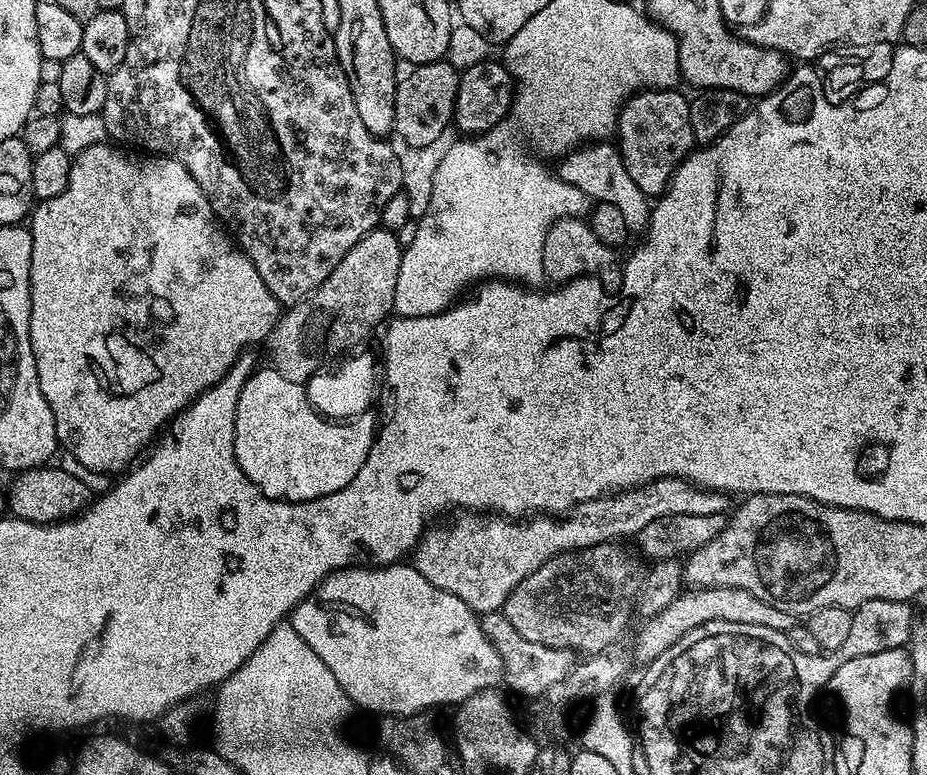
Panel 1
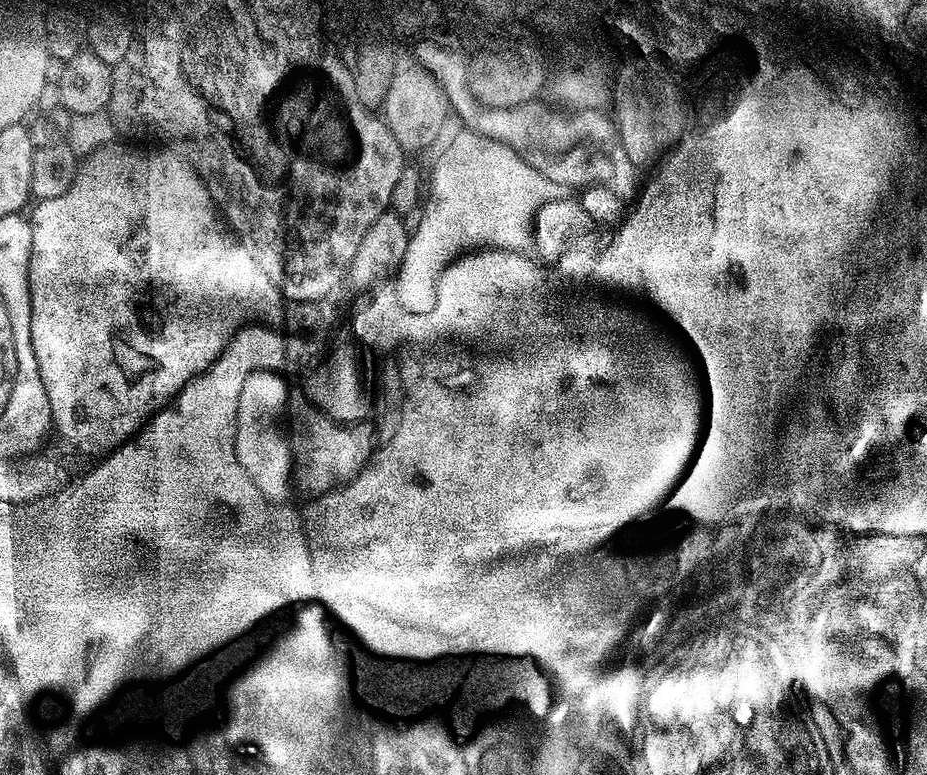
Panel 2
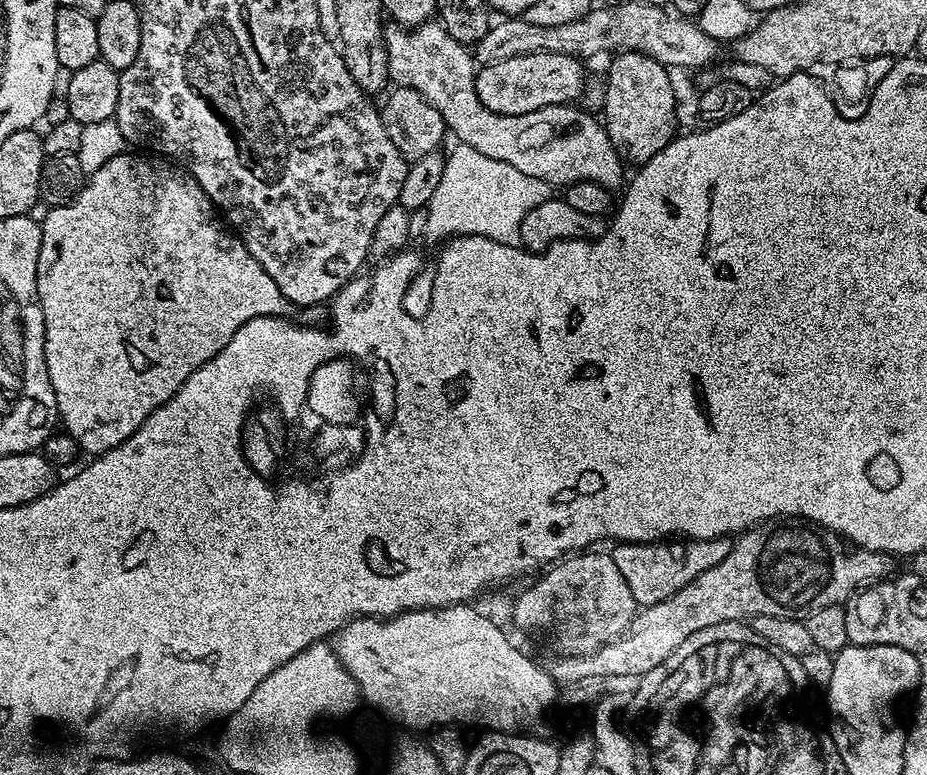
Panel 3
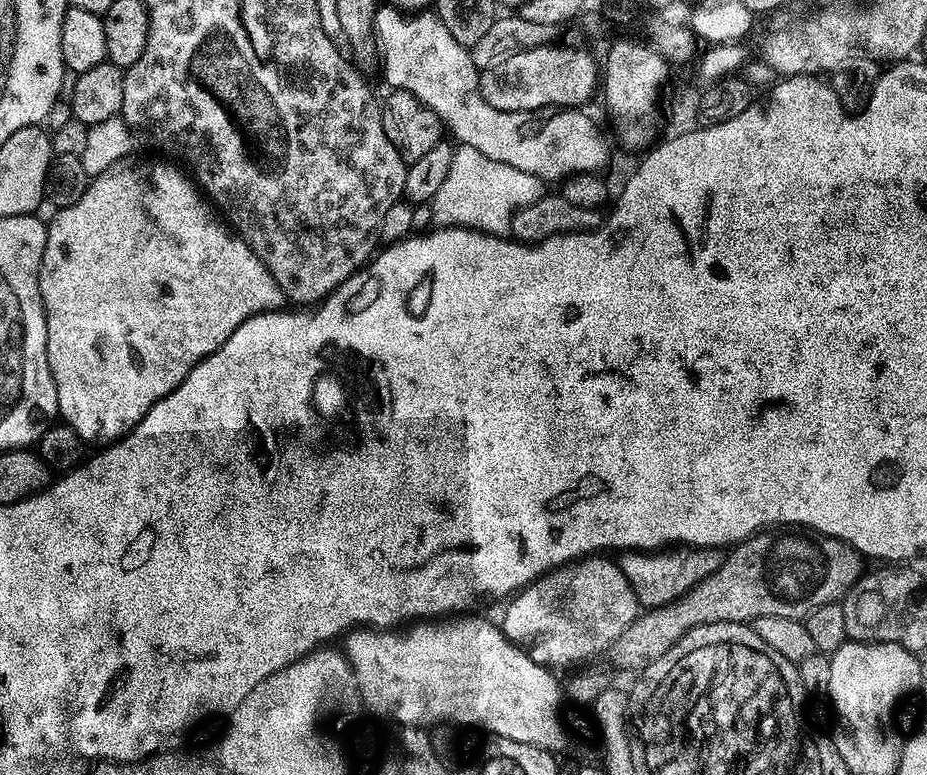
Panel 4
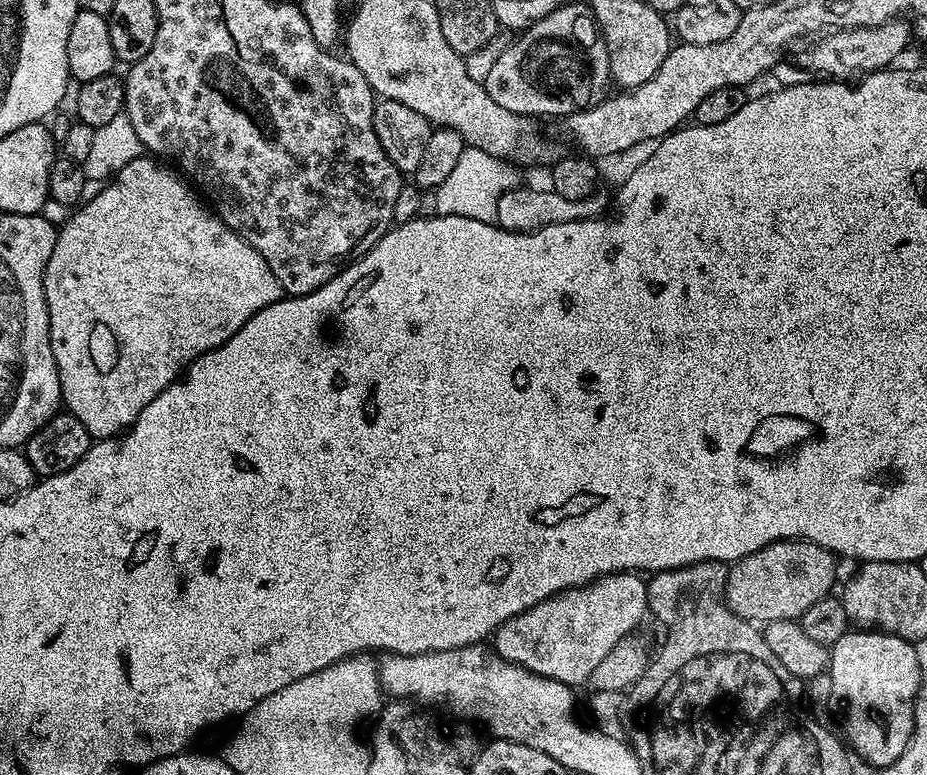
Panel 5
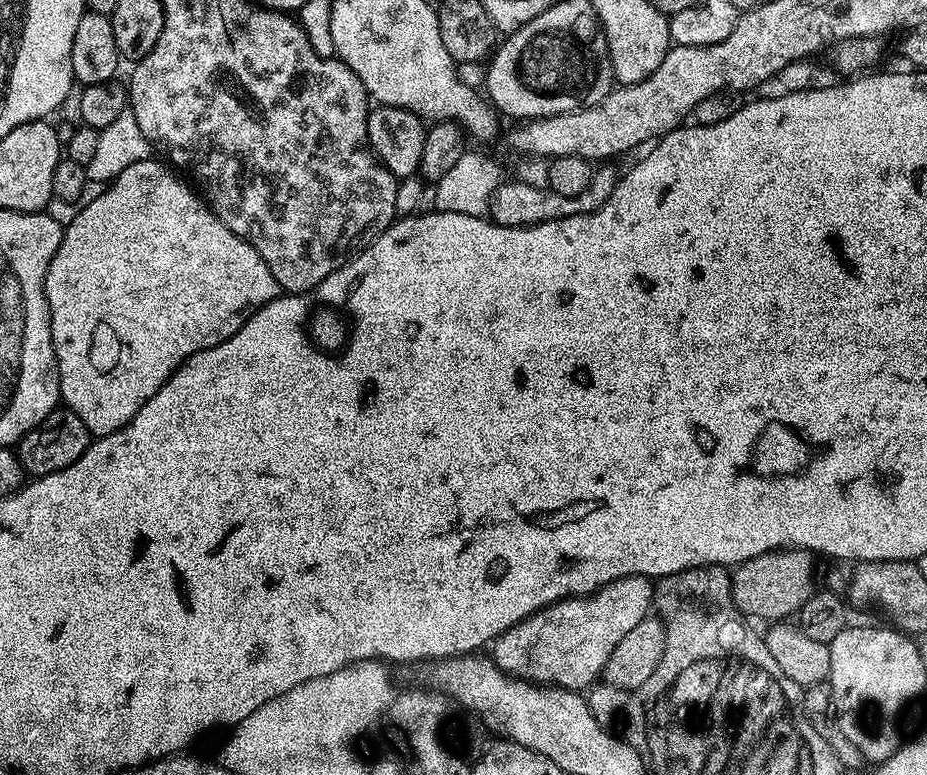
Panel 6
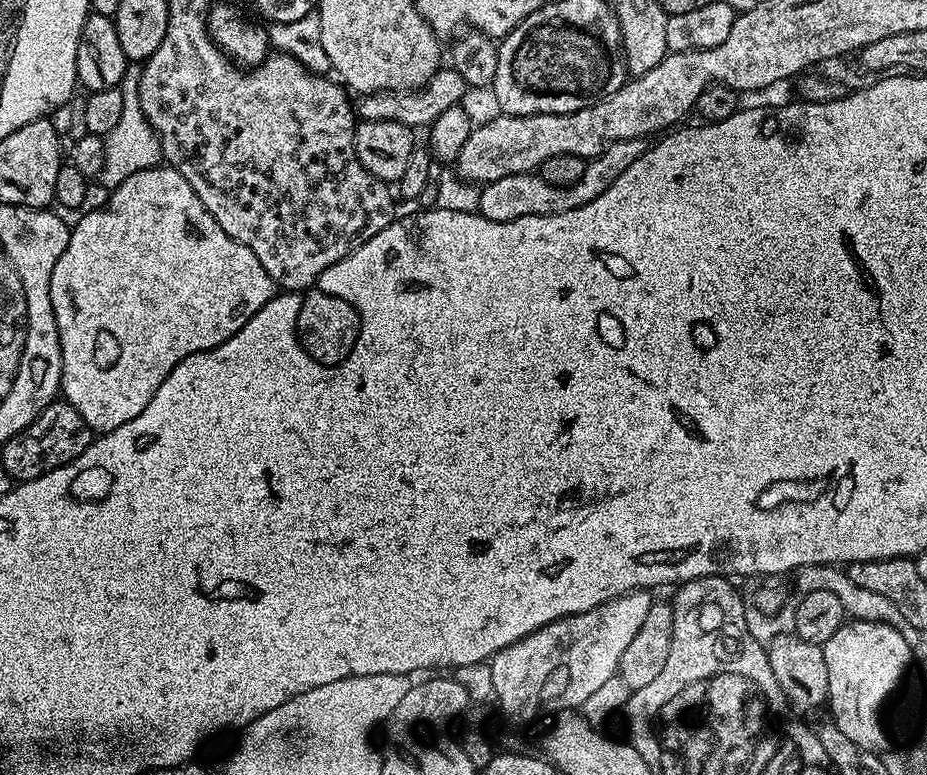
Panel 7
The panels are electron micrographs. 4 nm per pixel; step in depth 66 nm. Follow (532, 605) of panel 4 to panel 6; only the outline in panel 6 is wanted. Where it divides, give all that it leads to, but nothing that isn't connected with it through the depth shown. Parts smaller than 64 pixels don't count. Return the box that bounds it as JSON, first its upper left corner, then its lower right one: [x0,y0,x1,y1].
[490,576,654,692]

